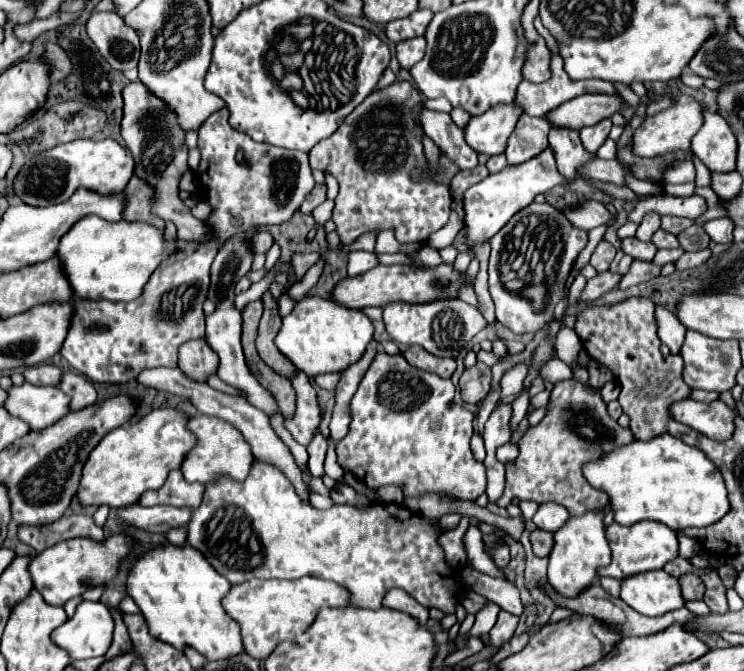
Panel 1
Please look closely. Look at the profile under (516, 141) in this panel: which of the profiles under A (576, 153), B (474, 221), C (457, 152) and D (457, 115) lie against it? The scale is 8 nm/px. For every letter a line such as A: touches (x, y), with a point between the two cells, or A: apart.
A: touches (547, 136)
B: touches (529, 160)
C: apart
D: apart

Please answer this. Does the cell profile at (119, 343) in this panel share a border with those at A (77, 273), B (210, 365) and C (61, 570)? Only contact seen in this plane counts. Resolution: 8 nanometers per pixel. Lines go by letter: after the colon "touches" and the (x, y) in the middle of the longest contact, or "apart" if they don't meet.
A: touches (144, 287)
B: touches (183, 344)
C: apart

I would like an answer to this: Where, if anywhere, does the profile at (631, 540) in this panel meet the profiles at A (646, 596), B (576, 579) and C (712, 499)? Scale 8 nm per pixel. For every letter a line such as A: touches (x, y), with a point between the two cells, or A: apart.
A: touches (641, 572)
B: touches (610, 553)
C: touches (647, 520)

